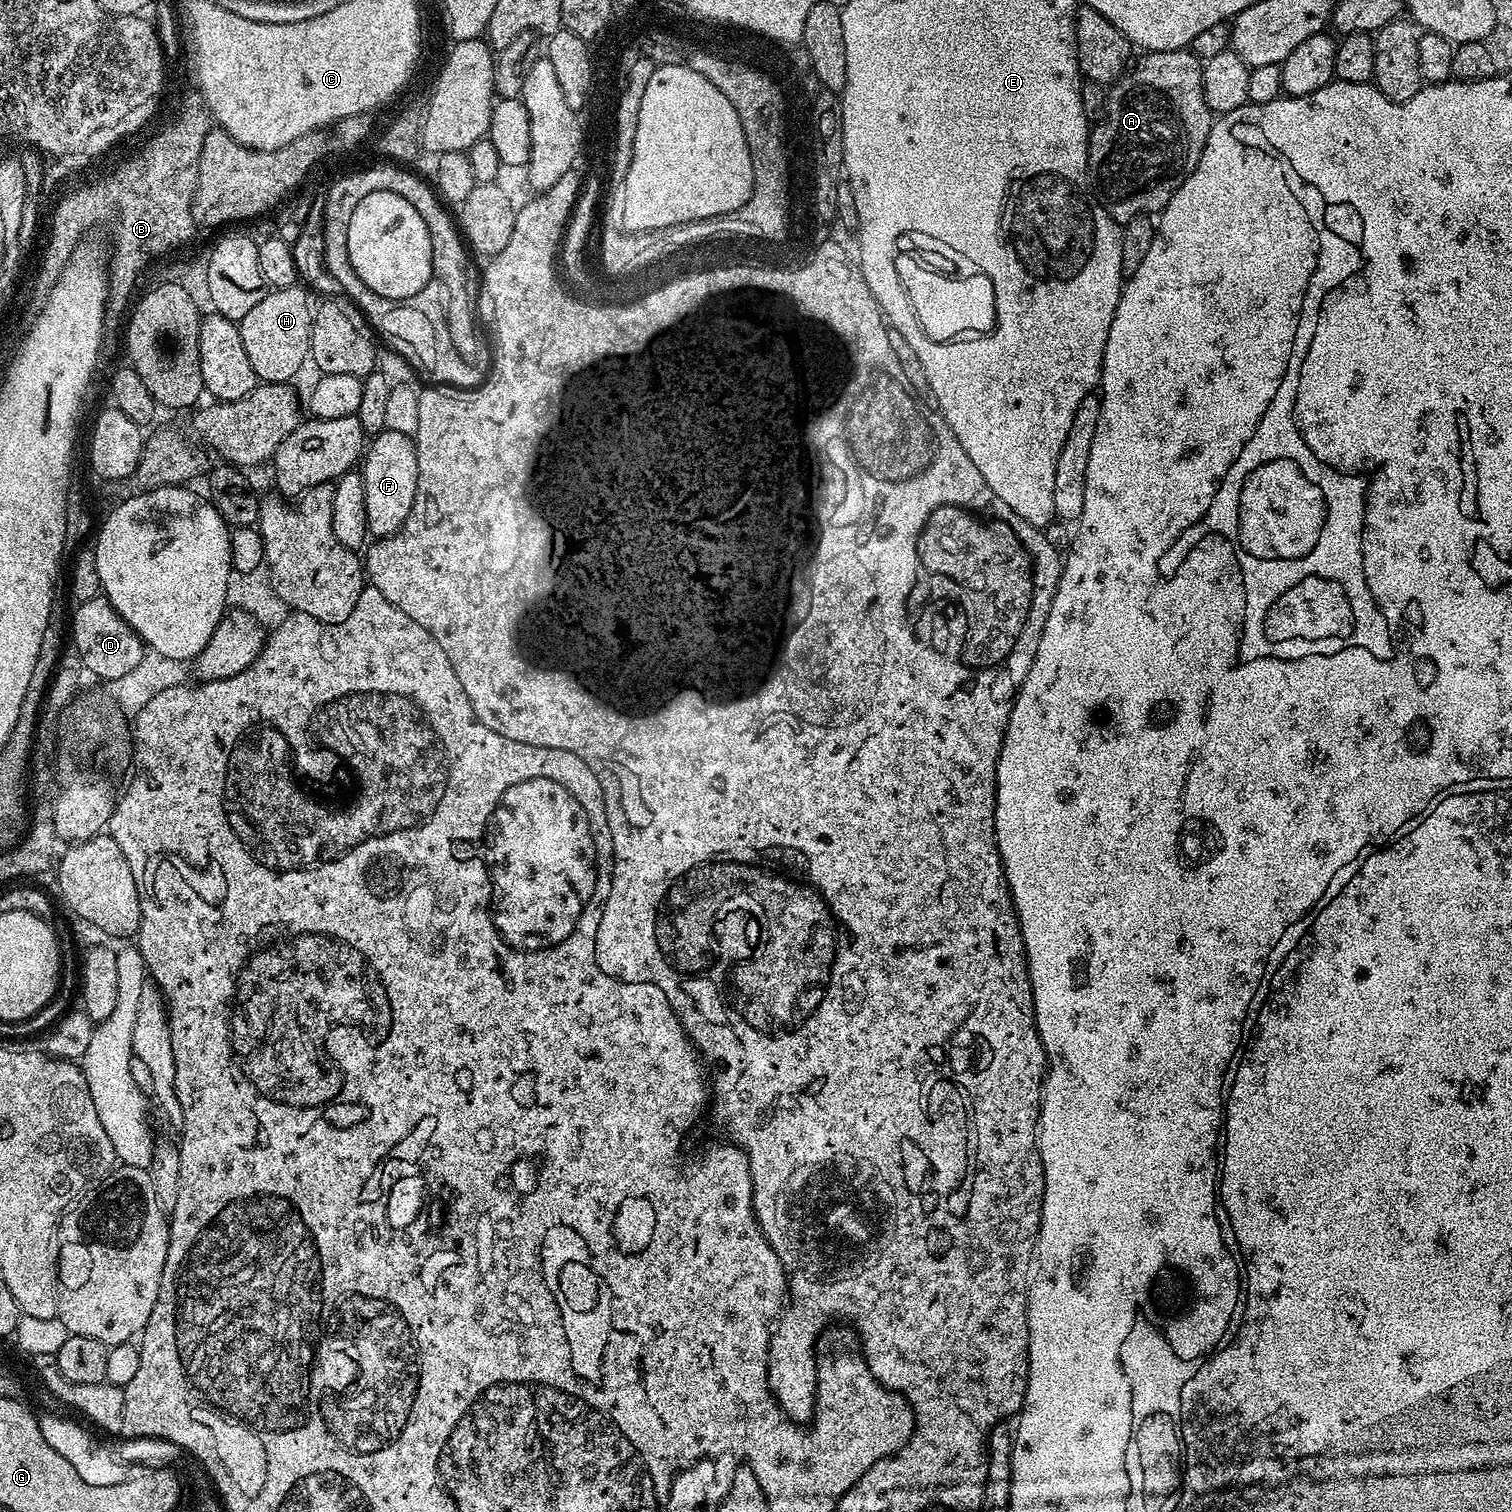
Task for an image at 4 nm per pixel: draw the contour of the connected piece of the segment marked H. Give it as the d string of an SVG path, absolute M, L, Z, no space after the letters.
M300 286L291 288L273 288L265 291L262 302L250 309L238 323L240 325L240 337L242 346L246 346L246 355L250 358L250 366L254 366L254 374L257 381L266 384L288 384L291 376L303 366L304 360L309 359L312 346L312 318L313 305L308 305L308 296L300 289Z

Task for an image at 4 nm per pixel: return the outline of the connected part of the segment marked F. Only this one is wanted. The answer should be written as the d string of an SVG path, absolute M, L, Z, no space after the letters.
M387 430L375 433L362 456L362 475L369 537L393 536L402 522L406 522L406 514L410 514L410 506L414 506L414 494L418 490L415 439Z

